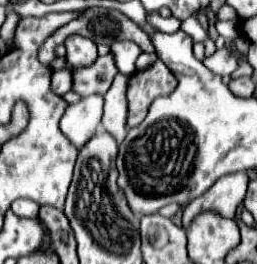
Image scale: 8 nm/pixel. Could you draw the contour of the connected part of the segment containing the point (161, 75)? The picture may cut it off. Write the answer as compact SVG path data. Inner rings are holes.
M160 59L146 71L134 73L128 85L128 127L140 125L150 103L160 95L170 95L176 85L176 77Z

